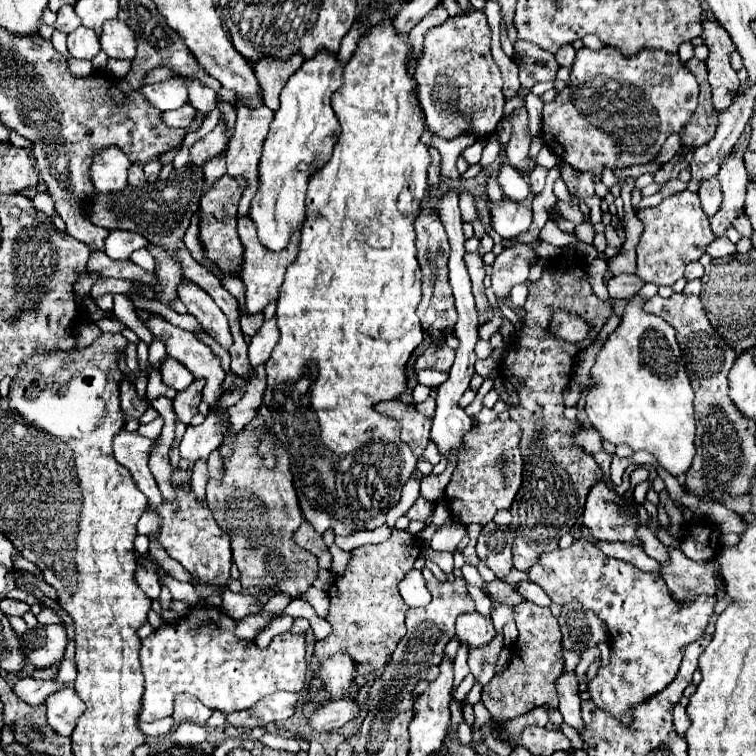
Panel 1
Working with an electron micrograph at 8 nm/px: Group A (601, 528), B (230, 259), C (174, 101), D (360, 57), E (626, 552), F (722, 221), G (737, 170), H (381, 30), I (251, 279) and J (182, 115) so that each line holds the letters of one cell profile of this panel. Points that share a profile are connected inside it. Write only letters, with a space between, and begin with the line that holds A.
A
B
C
D H
E
F G
I
J

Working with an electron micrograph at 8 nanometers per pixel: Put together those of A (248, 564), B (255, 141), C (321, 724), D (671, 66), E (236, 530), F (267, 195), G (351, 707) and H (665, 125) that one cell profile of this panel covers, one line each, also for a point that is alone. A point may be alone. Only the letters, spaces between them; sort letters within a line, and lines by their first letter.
A E
B
C G
D H
F

